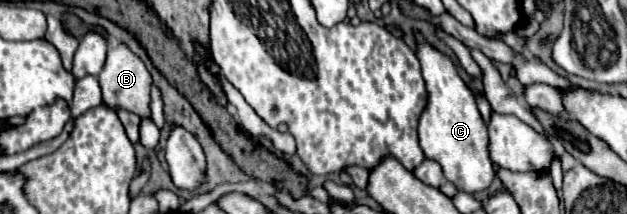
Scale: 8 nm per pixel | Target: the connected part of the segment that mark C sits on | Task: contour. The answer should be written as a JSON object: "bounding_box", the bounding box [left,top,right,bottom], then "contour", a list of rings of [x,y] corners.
{"bounding_box":[414,30,496,192],"contour":[[[418,30],[414,32],[414,40],[416,56],[422,62],[422,76],[428,90],[428,102],[418,124],[420,146],[426,158],[432,158],[442,166],[444,178],[450,180],[460,192],[482,192],[492,184],[496,172],[488,152],[486,124],[478,112],[476,98],[458,76],[450,56],[436,50]]]}

